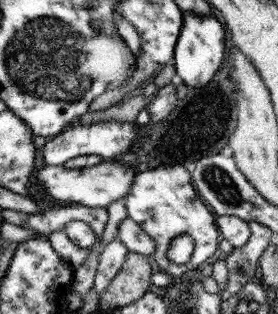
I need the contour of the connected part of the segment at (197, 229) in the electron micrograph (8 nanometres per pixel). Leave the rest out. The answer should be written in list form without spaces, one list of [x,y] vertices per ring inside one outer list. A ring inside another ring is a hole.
[[[174,165],[173,167],[159,167],[151,171],[139,172],[135,175],[133,185],[129,187],[129,193],[123,200],[128,217],[155,240],[156,251],[152,256],[161,272],[167,272],[174,277],[179,276],[196,269],[215,255],[221,235],[216,224],[215,213],[204,204],[204,200],[201,199],[193,185],[191,167]],[[179,235],[189,235],[194,241],[192,256],[184,265],[171,263],[167,257],[169,243]]]

